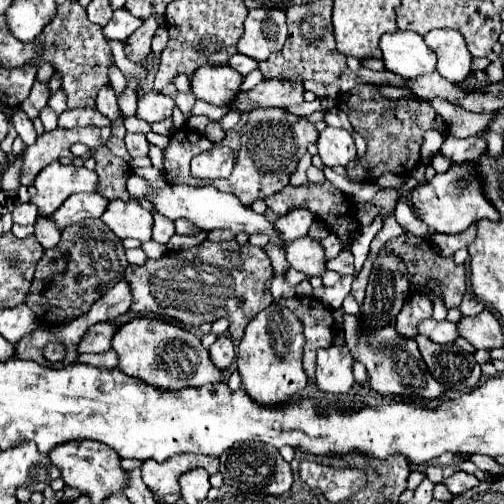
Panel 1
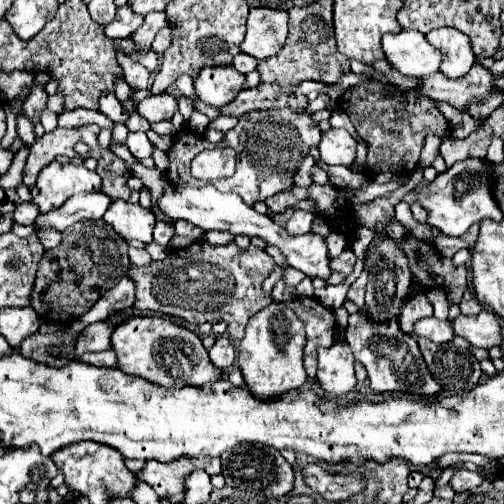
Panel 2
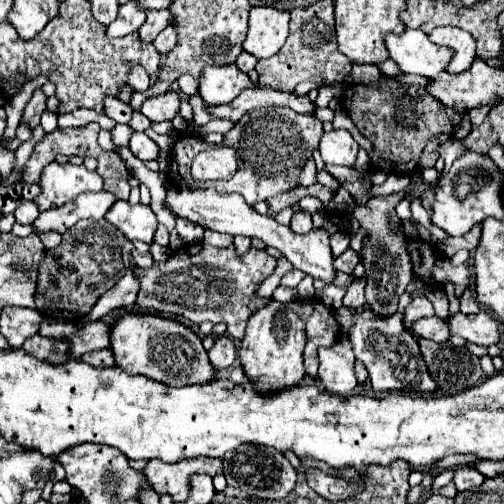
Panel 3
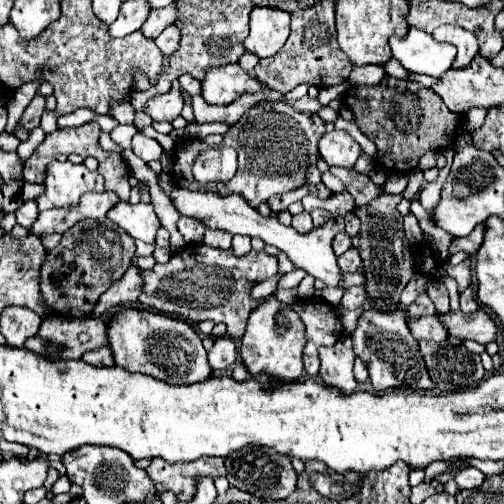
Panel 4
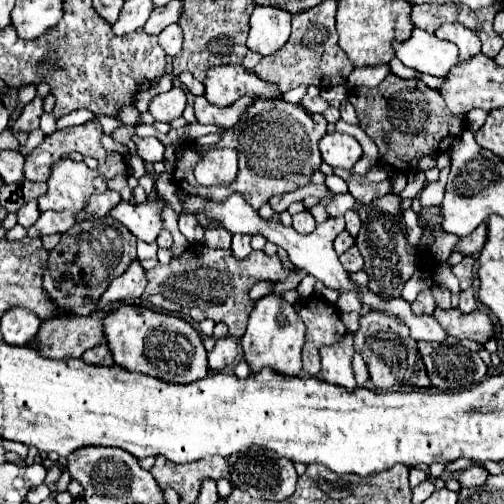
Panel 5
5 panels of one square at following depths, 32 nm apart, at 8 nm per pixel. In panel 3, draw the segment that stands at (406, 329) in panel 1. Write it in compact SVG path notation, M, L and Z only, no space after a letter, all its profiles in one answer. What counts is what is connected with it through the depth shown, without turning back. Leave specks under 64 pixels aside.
M418 294L414 296L414 300L404 308L404 326L410 328L410 324L414 320L420 320L424 316L434 316L434 308L432 308L432 302L424 296L424 294Z

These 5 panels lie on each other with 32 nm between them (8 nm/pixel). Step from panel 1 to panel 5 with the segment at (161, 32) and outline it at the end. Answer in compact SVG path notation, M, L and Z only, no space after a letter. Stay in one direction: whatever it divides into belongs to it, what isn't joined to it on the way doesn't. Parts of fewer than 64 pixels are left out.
M172 24L168 28L162 30L162 34L158 36L160 46L166 50L168 56L174 56L176 52L182 50L182 30L178 24Z

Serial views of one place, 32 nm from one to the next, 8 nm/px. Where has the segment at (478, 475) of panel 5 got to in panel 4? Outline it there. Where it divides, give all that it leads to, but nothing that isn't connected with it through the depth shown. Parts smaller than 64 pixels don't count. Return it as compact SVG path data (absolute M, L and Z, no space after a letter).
M466 466L466 468L460 468L454 476L456 484L460 490L466 490L466 488L478 488L482 482L484 482L484 474L474 468L474 466Z

